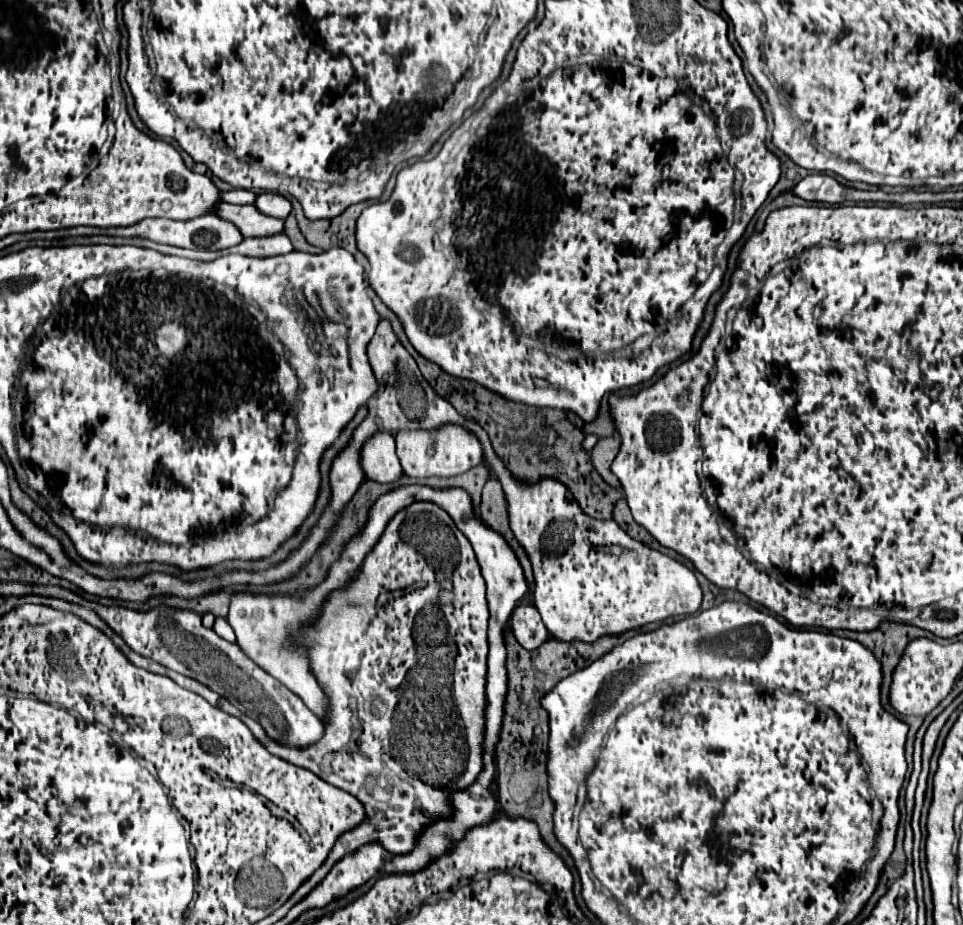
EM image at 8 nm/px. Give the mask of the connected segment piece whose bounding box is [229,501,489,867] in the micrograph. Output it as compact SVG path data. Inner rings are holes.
M417 501L411 503L409 507L403 507L401 511L395 513L395 517L387 523L383 535L379 537L379 541L373 545L373 549L365 555L359 575L357 579L353 579L349 585L337 589L335 593L331 593L331 597L327 599L327 603L323 603L323 611L319 621L315 623L307 623L303 627L299 627L297 631L291 631L287 641L293 647L305 647L307 655L309 655L309 667L311 673L315 675L321 691L325 693L327 699L327 715L323 719L323 737L307 747L291 747L291 745L283 745L277 743L275 739L267 737L265 729L259 723L253 723L249 717L245 717L239 709L229 707L231 713L235 713L237 717L245 719L251 729L253 735L271 751L271 753L283 753L285 751L285 761L295 763L299 767L311 769L315 775L319 775L321 779L329 781L331 785L345 789L347 793L355 795L363 807L365 807L365 819L361 821L361 825L355 825L349 833L343 833L341 839L335 841L333 849L329 851L327 859L323 861L325 867L333 867L335 861L341 859L341 855L371 843L371 841L379 841L381 845L385 845L387 851L393 853L405 853L413 849L413 839L415 835L421 831L421 827L425 823L429 823L431 817L449 817L451 815L451 807L447 805L447 793L453 789L465 789L467 785L471 785L477 777L477 773L481 771L483 763L481 763L481 743L483 743L483 731L485 731L485 719L483 719L483 709L485 709L485 657L487 657L487 619L489 619L489 611L487 611L487 601L485 601L485 581L481 577L479 571L479 563L475 559L473 547L471 543L465 539L465 535L461 535L461 531L457 531L457 525L453 523L453 519L449 517L447 511L443 511L439 505L431 503L431 501ZM447 583L451 583L455 587L455 607L439 607L437 603L437 591L441 587L445 587ZM423 613L423 621L415 621L419 615Z

